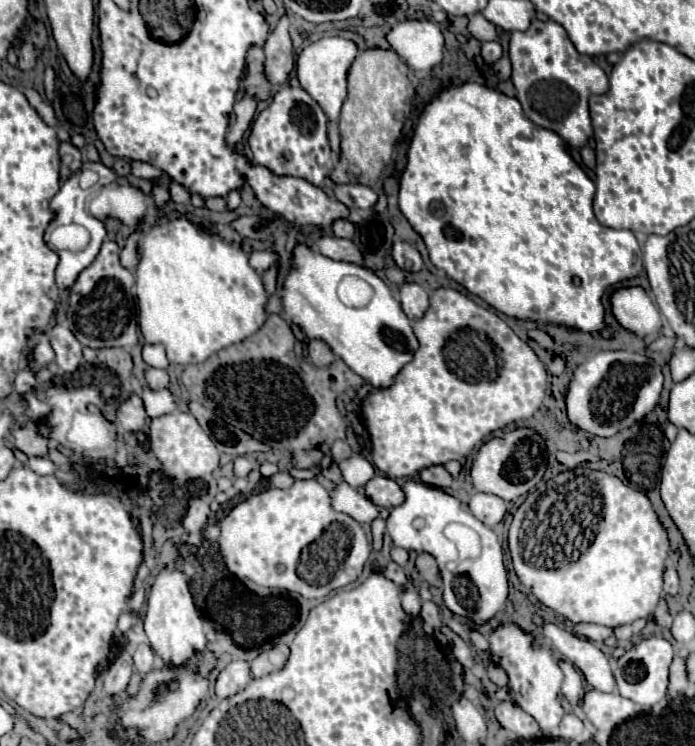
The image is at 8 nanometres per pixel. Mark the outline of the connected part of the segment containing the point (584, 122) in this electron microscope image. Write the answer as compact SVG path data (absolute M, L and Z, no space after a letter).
M532 20L526 32L514 32L510 38L512 82L524 114L538 126L554 130L564 142L580 148L592 136L588 98L608 90L608 76L590 58L582 56L570 42L566 30L548 20Z

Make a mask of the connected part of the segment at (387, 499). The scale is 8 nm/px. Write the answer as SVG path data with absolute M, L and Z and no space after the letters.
M374 476L372 480L368 480L366 496L376 506L382 506L382 508L394 508L394 506L402 504L402 500L404 500L404 492L388 476Z

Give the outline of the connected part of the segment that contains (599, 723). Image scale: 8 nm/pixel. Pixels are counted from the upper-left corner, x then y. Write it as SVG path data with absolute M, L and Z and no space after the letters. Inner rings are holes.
M590 690L584 696L582 710L598 730L614 730L618 724L634 718L640 712L640 706L622 698L618 692L606 694Z

